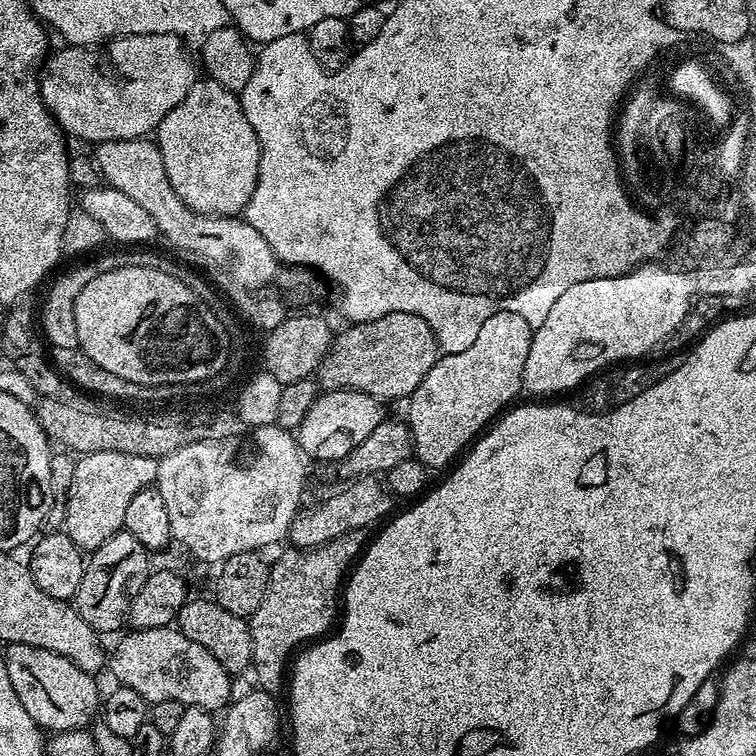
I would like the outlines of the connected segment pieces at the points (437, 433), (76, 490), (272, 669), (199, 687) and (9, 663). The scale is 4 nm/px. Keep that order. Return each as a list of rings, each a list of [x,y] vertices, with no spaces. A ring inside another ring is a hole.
[[[502,310],[498,314],[490,314],[490,318],[482,322],[482,330],[478,330],[478,338],[474,338],[469,348],[459,354],[444,354],[436,359],[430,374],[418,382],[406,400],[406,423],[412,431],[415,459],[422,461],[429,470],[447,469],[513,403],[511,400],[521,395],[526,354],[530,354],[533,331],[530,322],[526,322],[522,314]]]
[[[118,450],[83,453],[74,466],[63,531],[85,553],[95,553],[96,548],[121,532],[126,522],[126,510],[134,494],[155,485],[157,474],[158,460],[154,456],[128,454]]]
[[[359,528],[317,548],[288,546],[276,561],[271,561],[266,598],[262,598],[262,606],[258,606],[258,610],[254,610],[248,620],[252,639],[251,665],[254,670],[258,670],[259,691],[279,693],[279,688],[281,691],[285,687],[286,665],[293,653],[301,646],[321,639],[329,631],[327,628],[331,626],[332,619],[334,624],[338,616],[342,585],[365,547],[364,536],[365,529]]]
[[[179,627],[137,628],[125,631],[120,638],[116,649],[113,652],[111,649],[110,652],[110,672],[112,668],[112,676],[116,679],[114,681],[117,685],[136,690],[149,705],[158,702],[182,702],[189,708],[204,708],[216,714],[231,701],[233,677],[224,669],[222,662],[218,662],[218,658],[214,658],[214,654],[206,650],[206,646],[198,646],[198,642],[190,642],[190,638],[186,638],[186,634],[182,634]]]
[[[9,644],[3,650],[2,662],[6,666],[10,686],[14,686],[14,694],[18,694],[32,721],[45,733],[84,730],[95,716],[97,719],[102,693],[93,673],[74,666],[70,658],[62,658],[50,650],[29,644]]]

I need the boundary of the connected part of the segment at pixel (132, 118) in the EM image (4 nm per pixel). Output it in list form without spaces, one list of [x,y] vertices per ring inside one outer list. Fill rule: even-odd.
[[[170,34],[118,36],[99,46],[64,46],[61,49],[61,52],[53,51],[43,65],[40,96],[65,134],[80,140],[93,140],[96,146],[108,140],[139,140],[155,133],[162,118],[190,94],[190,86],[194,86],[198,78],[198,68],[196,72],[184,53],[184,41]]]

